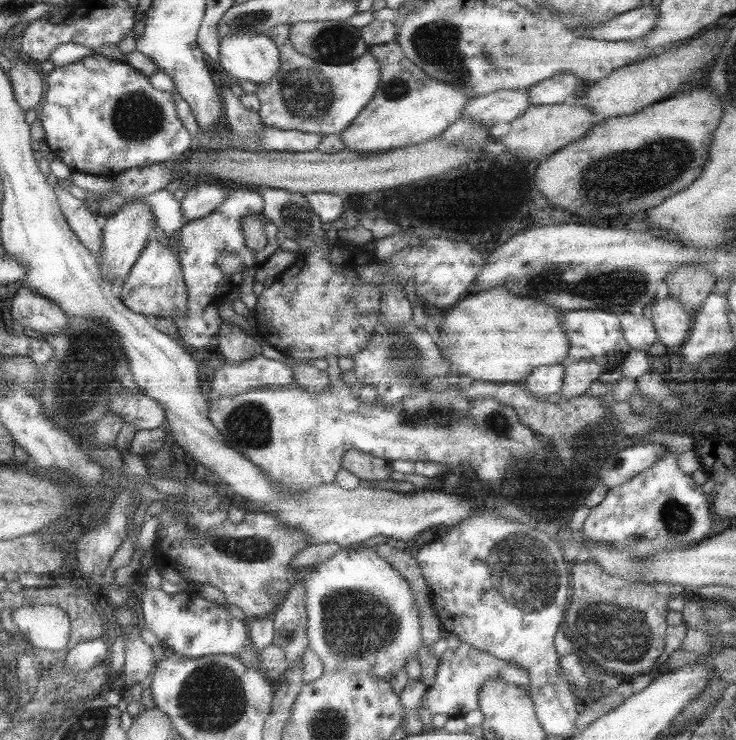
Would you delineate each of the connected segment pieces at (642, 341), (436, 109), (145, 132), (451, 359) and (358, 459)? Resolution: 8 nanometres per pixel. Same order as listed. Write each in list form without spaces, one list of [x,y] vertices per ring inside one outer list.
[[[632,312],[622,313],[619,315],[619,323],[630,350],[647,351],[657,340],[656,329],[650,317],[646,317],[643,313],[639,315]]]
[[[396,41],[374,45],[371,52],[383,66],[382,84],[374,100],[364,108],[352,127],[343,133],[345,150],[358,154],[382,154],[404,146],[426,143],[438,138],[458,121],[464,105],[468,105],[472,99],[466,88],[428,77],[422,69],[407,60]]]
[[[95,53],[45,77],[47,91],[39,110],[49,148],[82,173],[114,178],[130,168],[179,160],[198,146],[178,116],[174,94],[154,88],[150,77],[131,65]]]
[[[504,288],[482,290],[478,293],[465,295],[452,309],[440,317],[436,337],[436,344],[444,352],[444,358],[458,376],[470,376],[472,380],[488,383],[516,383],[528,377],[532,369],[539,366],[556,365],[566,360],[568,355],[568,338],[558,320],[558,310],[540,304],[538,300],[514,296]]]
[[[358,449],[346,452],[343,469],[369,482],[389,481],[395,472],[389,460]]]

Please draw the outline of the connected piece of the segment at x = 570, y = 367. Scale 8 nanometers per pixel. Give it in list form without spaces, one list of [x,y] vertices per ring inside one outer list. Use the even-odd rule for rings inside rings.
[[[576,360],[569,363],[564,371],[564,381],[559,394],[566,399],[583,395],[604,371],[605,367],[602,364],[592,360]]]

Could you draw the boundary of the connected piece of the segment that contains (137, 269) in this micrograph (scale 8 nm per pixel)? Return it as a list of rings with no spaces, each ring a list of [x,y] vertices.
[[[157,237],[152,238],[144,254],[133,268],[131,276],[122,285],[124,302],[137,313],[149,317],[174,318],[184,315],[190,309],[190,292],[183,272],[183,261],[179,257],[176,245],[168,247]]]

